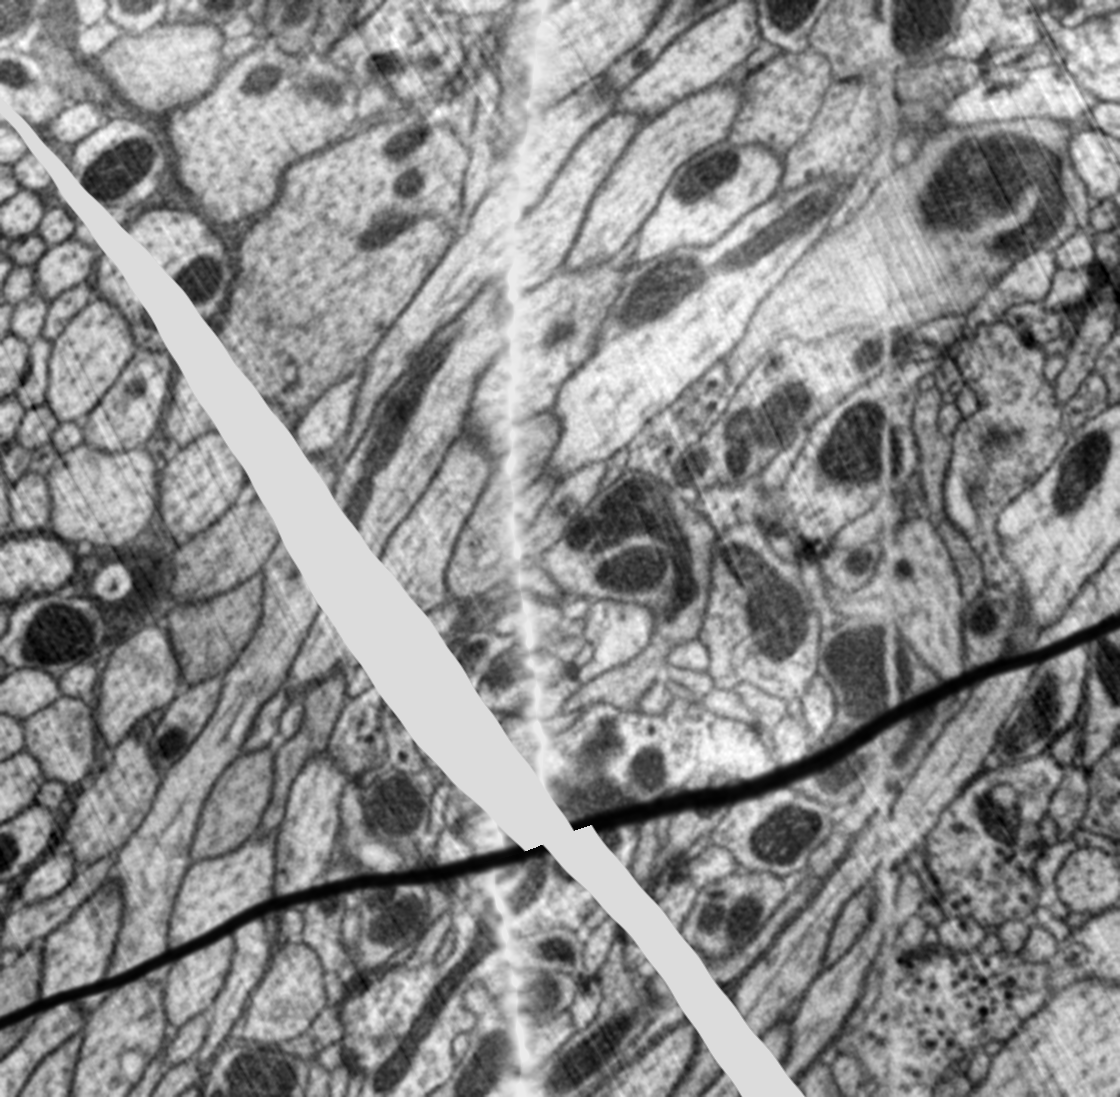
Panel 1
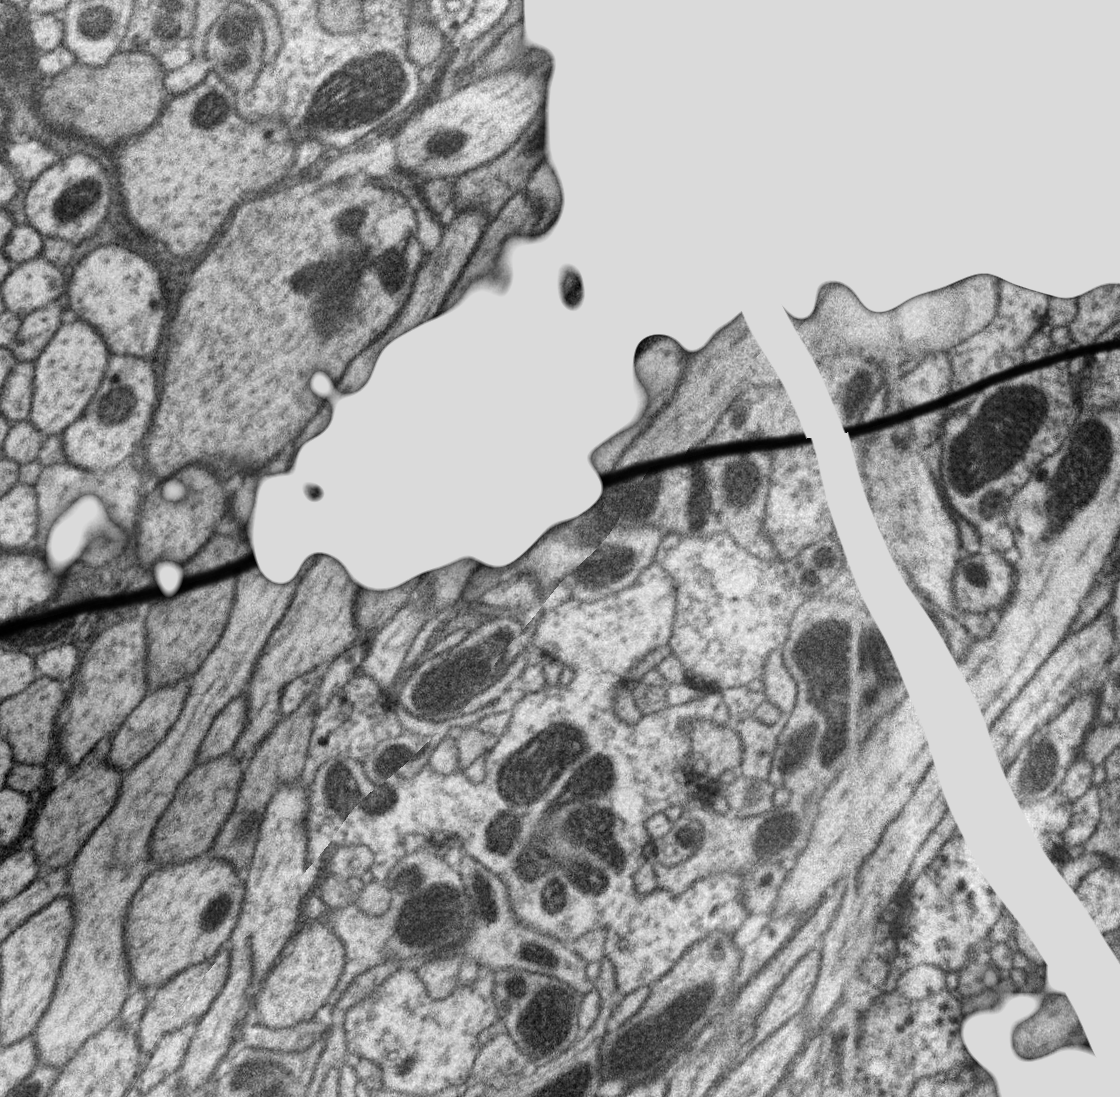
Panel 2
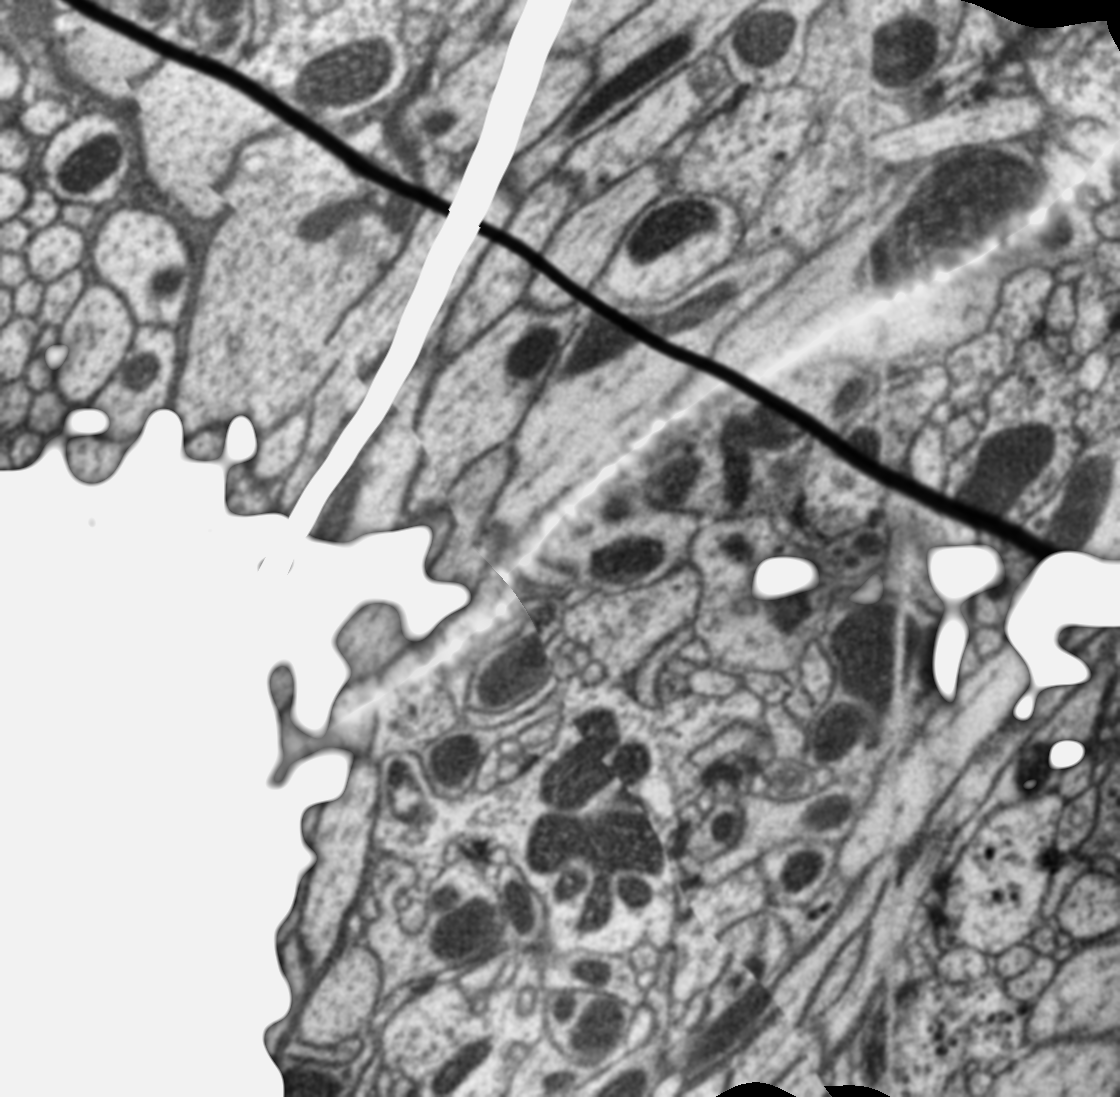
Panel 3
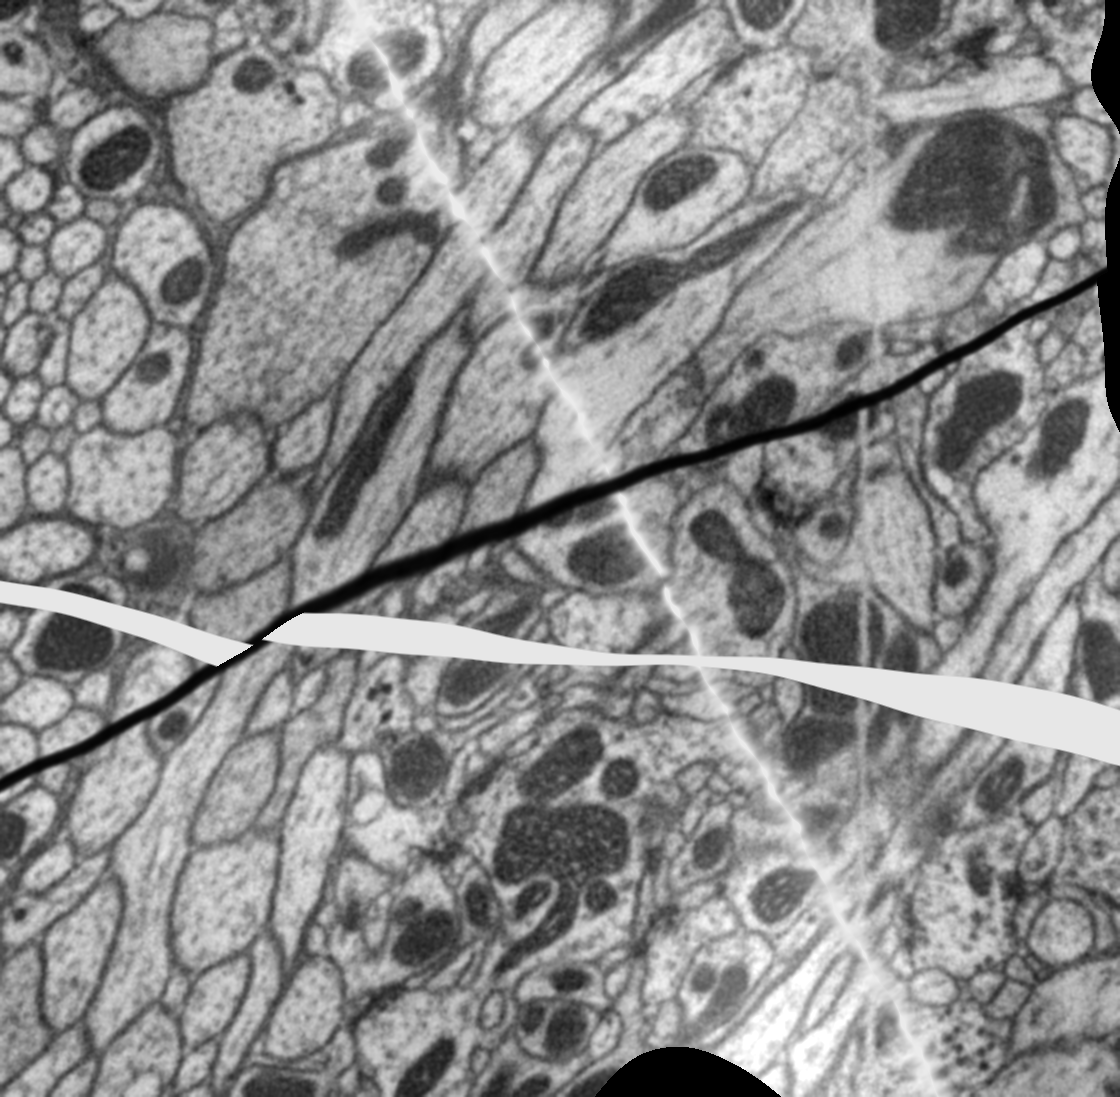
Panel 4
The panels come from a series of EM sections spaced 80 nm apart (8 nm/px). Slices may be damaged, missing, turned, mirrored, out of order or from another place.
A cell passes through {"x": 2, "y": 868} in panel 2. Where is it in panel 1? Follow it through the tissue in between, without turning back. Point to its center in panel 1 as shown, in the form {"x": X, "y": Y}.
{"x": 44, "y": 882}

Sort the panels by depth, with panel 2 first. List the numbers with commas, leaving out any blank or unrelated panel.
2, 3, 4, 1

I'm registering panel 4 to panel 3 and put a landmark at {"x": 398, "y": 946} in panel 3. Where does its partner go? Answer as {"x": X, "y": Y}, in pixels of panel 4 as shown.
{"x": 364, "y": 957}

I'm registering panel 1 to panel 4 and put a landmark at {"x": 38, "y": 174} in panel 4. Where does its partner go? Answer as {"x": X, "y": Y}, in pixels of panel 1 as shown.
{"x": 24, "y": 199}

